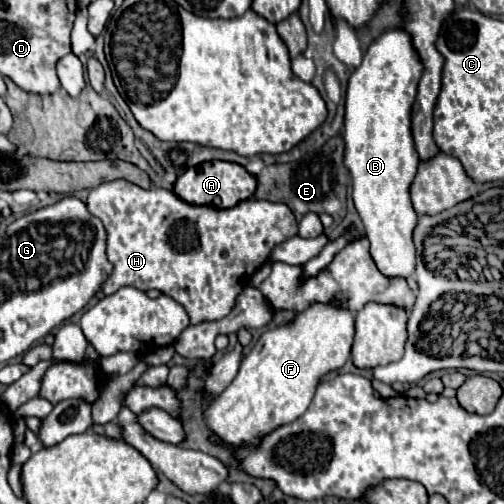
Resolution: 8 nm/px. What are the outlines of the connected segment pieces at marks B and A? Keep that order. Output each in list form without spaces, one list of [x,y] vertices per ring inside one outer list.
[[[403,28],[385,30],[377,36],[363,56],[363,64],[351,74],[347,96],[345,96],[345,124],[343,124],[343,140],[345,140],[345,166],[351,172],[353,180],[353,202],[363,220],[365,236],[371,242],[371,256],[387,278],[409,278],[415,274],[415,244],[411,240],[417,214],[411,204],[411,184],[419,166],[419,156],[413,146],[411,136],[411,106],[417,94],[419,76],[423,74],[423,62],[419,60],[419,52],[411,44],[411,34]]]
[[[215,160],[215,162],[203,162],[199,166],[193,166],[189,170],[185,170],[175,186],[173,186],[173,192],[193,204],[193,206],[213,206],[213,208],[233,208],[235,204],[243,202],[243,200],[249,200],[255,192],[255,176],[251,176],[243,166],[239,164],[233,164],[233,162],[221,162],[221,160]]]

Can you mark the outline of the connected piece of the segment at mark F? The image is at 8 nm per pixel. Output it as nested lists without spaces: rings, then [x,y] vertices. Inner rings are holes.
[[[333,300],[327,304],[315,302],[303,312],[297,312],[291,322],[263,332],[253,350],[243,358],[235,380],[217,396],[217,400],[213,400],[205,408],[203,416],[209,430],[215,432],[223,442],[247,448],[255,446],[261,440],[261,436],[269,434],[277,426],[293,422],[307,410],[319,380],[329,372],[339,370],[349,360],[351,344],[353,344],[353,312],[349,308],[337,306]]]

